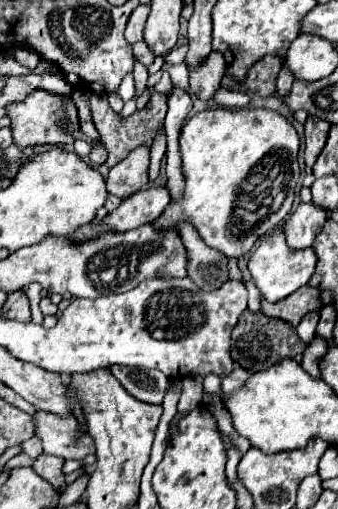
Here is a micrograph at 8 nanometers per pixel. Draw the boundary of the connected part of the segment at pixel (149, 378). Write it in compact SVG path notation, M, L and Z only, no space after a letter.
M113 365L109 369L135 399L145 403L163 401L165 389L169 387L169 379L159 369L143 369L143 367L137 369L125 365Z

